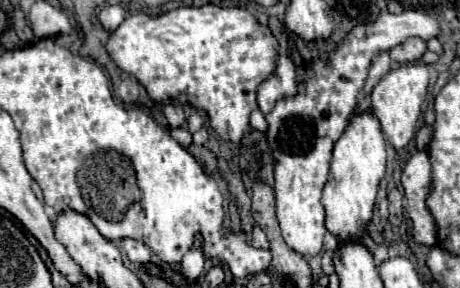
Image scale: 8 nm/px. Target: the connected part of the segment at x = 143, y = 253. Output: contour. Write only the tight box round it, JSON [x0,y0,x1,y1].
[122,238,152,264]

